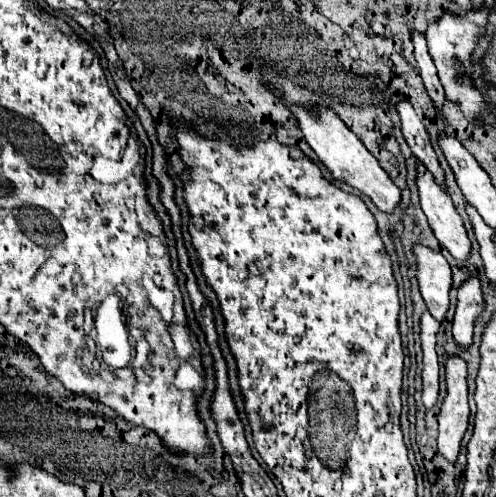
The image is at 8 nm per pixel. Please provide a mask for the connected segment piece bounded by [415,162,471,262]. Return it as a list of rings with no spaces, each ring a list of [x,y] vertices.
[[[417,162],[417,188],[419,188],[419,200],[421,200],[421,210],[425,212],[429,226],[435,234],[435,238],[441,242],[443,248],[451,252],[455,260],[467,260],[471,242],[467,238],[467,230],[463,226],[461,216],[457,214],[449,194],[439,188],[431,172]]]

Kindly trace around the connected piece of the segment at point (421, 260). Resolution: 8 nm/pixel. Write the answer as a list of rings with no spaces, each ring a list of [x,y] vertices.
[[[413,244],[413,254],[417,258],[417,280],[427,310],[437,322],[443,322],[449,308],[451,266],[441,252],[435,252],[423,244]]]

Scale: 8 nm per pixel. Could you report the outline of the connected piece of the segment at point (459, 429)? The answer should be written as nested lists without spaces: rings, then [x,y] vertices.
[[[457,354],[445,358],[447,396],[439,412],[439,452],[447,460],[457,460],[461,438],[467,430],[469,404],[467,404],[467,364]]]

